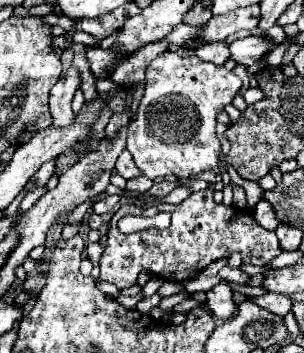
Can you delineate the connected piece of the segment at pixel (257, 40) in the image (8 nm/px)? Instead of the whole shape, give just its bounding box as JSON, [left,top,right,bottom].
[228,37,276,67]

